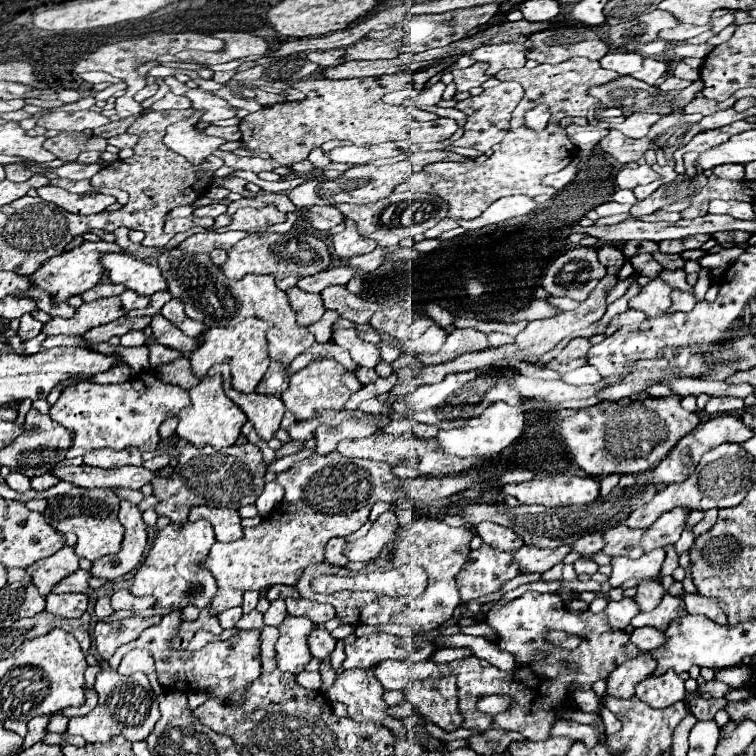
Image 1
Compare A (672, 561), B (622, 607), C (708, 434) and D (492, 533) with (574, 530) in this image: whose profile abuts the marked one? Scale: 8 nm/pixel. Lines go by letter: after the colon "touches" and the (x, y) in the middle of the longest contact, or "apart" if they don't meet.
A: apart
B: apart
C: touches (653, 481)
D: touches (502, 525)

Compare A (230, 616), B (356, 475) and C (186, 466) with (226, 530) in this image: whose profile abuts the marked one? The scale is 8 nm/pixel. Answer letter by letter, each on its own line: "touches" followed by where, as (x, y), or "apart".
A: apart
B: touches (232, 541)
C: touches (209, 506)

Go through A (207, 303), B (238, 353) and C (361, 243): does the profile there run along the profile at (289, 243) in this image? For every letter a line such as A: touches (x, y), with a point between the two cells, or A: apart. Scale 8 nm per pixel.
A: touches (245, 275)
B: apart
C: touches (331, 249)

